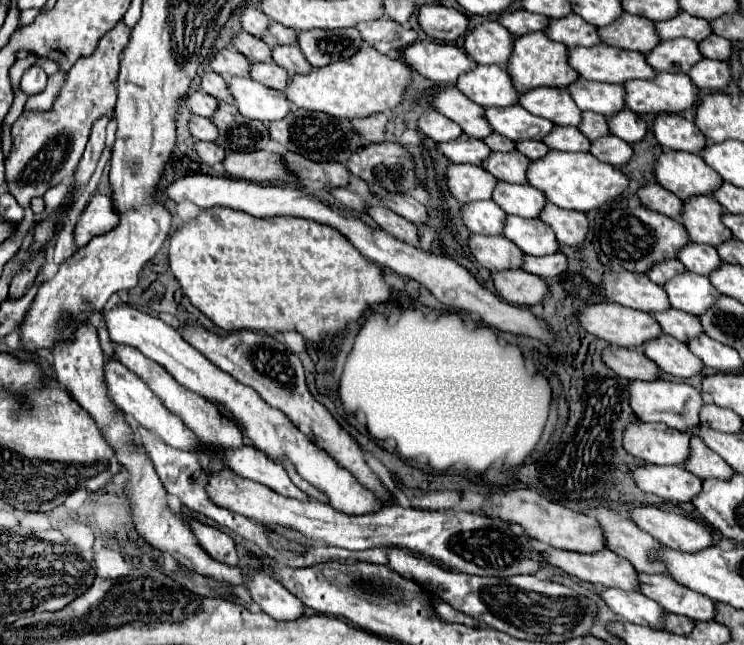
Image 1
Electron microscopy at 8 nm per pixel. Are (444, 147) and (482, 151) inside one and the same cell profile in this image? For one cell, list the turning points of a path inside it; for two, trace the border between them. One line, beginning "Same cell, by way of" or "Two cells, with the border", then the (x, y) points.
Same cell, by way of (463, 146)

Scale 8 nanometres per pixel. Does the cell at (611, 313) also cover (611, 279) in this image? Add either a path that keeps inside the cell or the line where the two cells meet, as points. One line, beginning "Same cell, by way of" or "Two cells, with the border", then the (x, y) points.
Two cells, with the border (610, 301), (621, 304), (621, 306), (627, 306), (627, 308), (634, 308), (635, 310), (641, 310), (641, 312), (648, 312), (654, 315)

